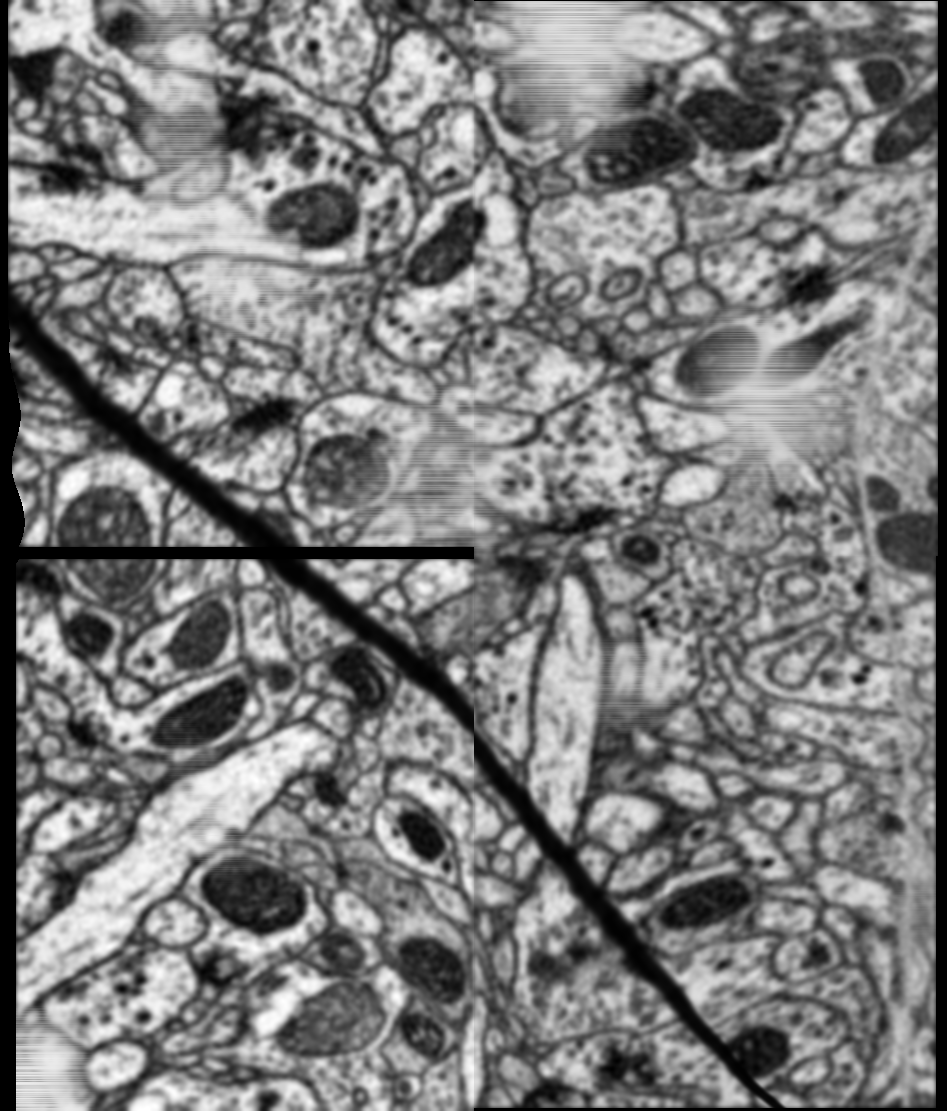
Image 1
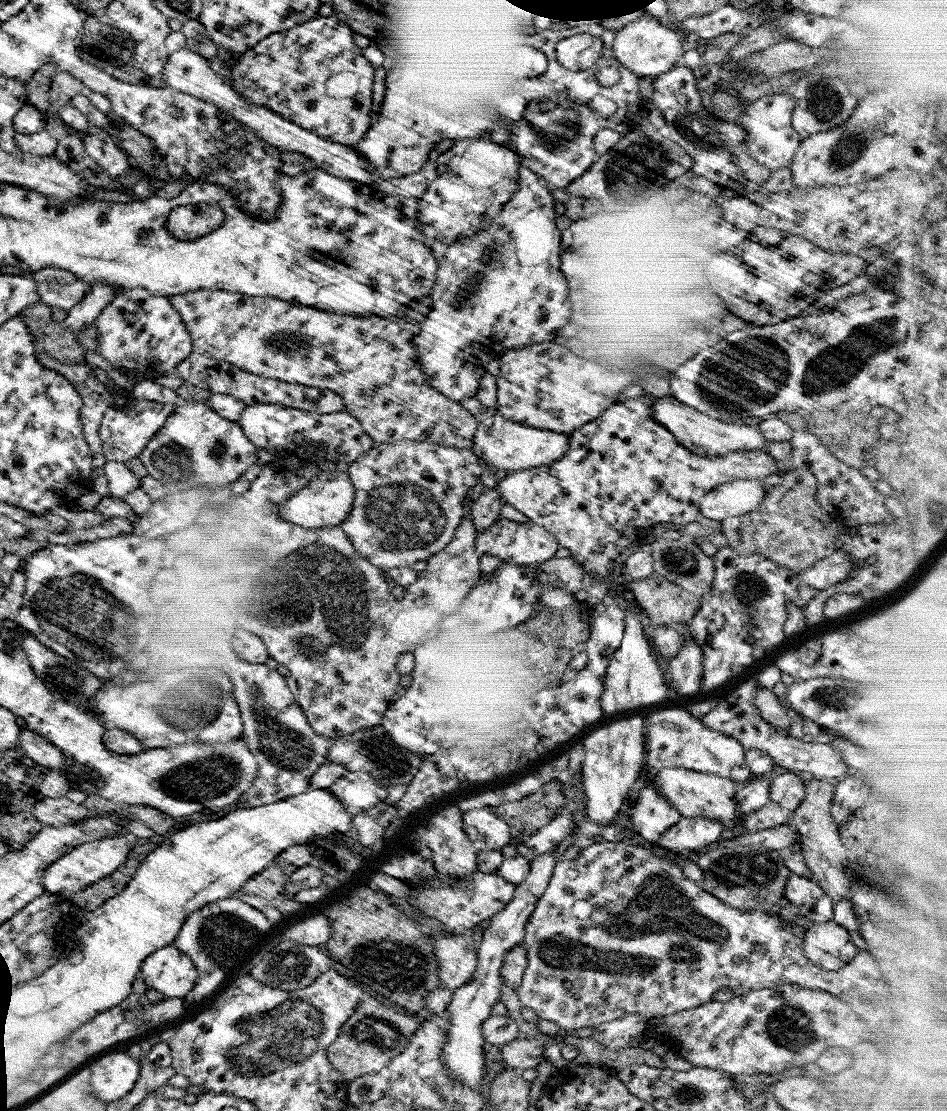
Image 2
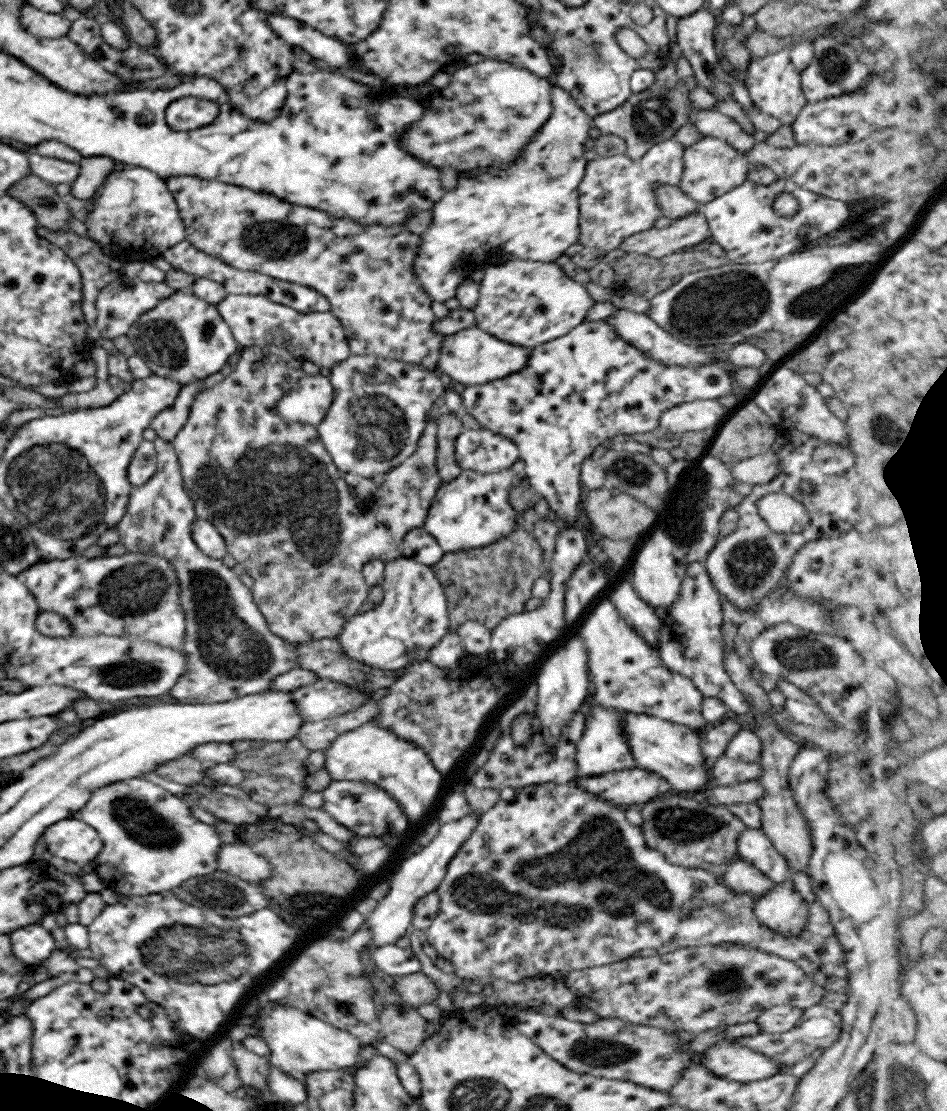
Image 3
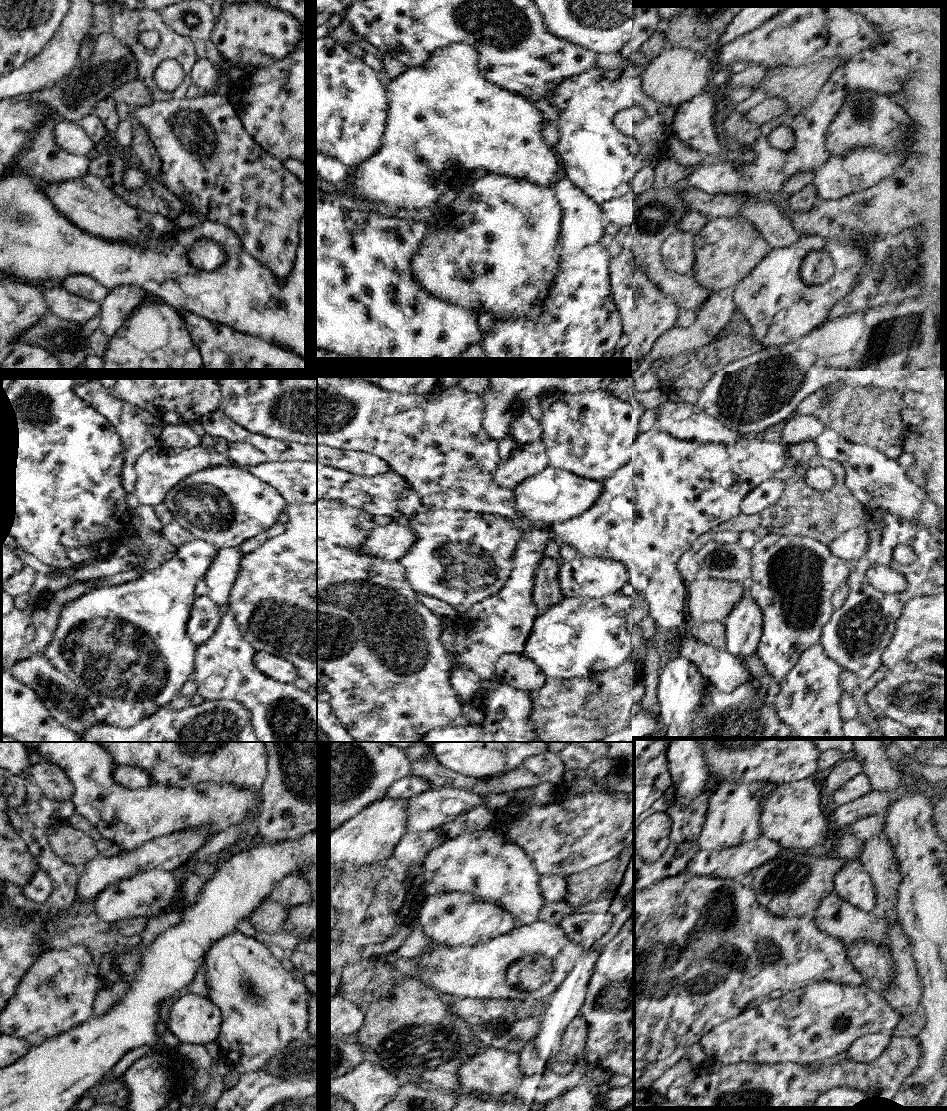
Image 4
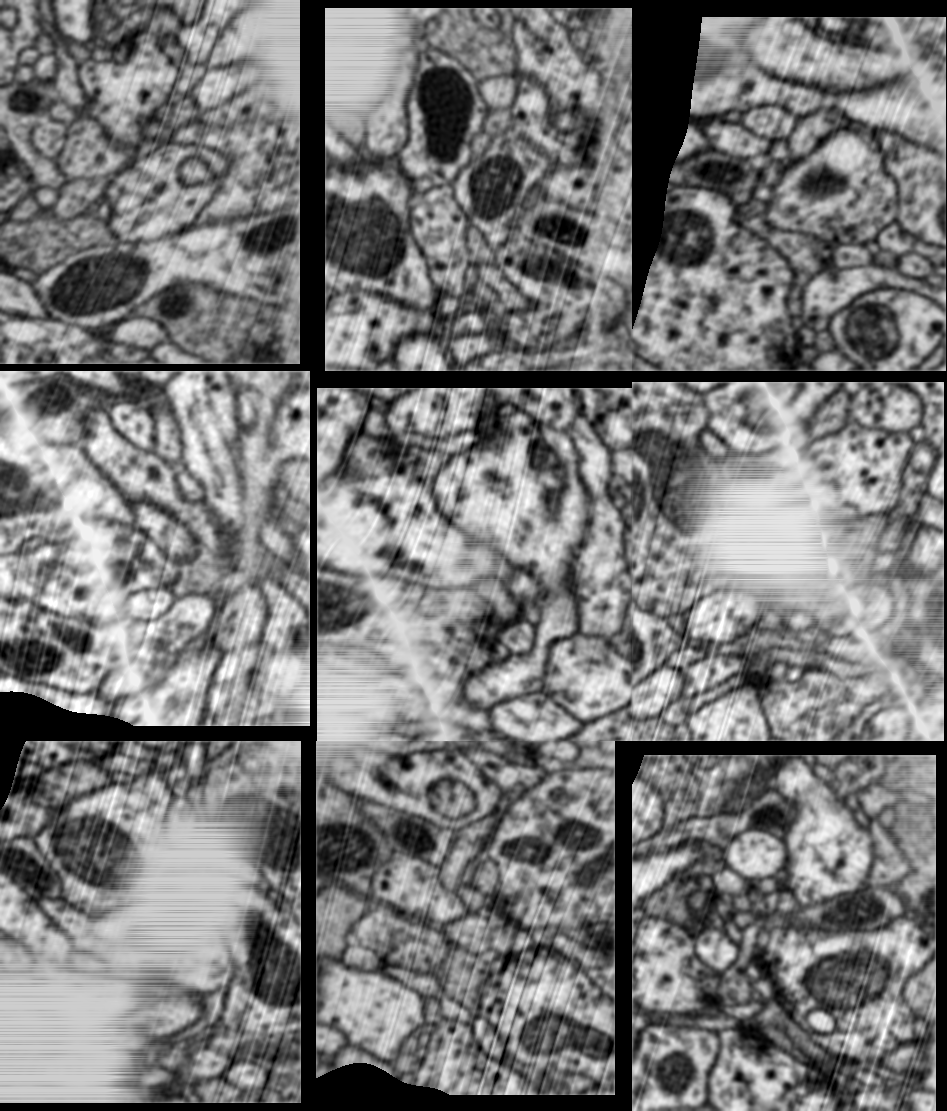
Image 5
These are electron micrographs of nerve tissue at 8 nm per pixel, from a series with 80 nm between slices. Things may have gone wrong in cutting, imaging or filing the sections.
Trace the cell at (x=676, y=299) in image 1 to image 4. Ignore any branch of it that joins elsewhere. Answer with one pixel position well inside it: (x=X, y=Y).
(x=714, y=314)

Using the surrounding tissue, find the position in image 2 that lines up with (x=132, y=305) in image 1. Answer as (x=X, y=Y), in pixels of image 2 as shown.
(x=133, y=339)

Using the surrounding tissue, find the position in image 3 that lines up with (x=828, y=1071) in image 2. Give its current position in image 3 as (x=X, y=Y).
(x=770, y=1032)

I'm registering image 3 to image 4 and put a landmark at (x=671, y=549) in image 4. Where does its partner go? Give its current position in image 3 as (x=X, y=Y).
(x=574, y=444)

